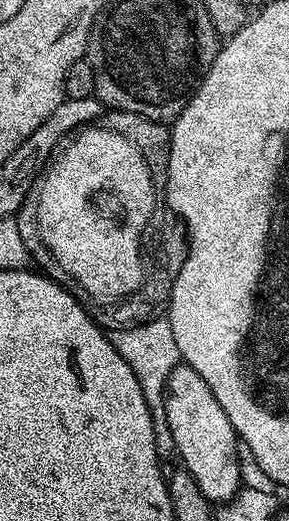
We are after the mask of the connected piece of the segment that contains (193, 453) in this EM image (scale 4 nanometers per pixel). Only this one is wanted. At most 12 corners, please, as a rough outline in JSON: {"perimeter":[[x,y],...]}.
{"perimeter":[[175,367],[174,454],[212,505],[241,486],[240,442],[205,377]]}

